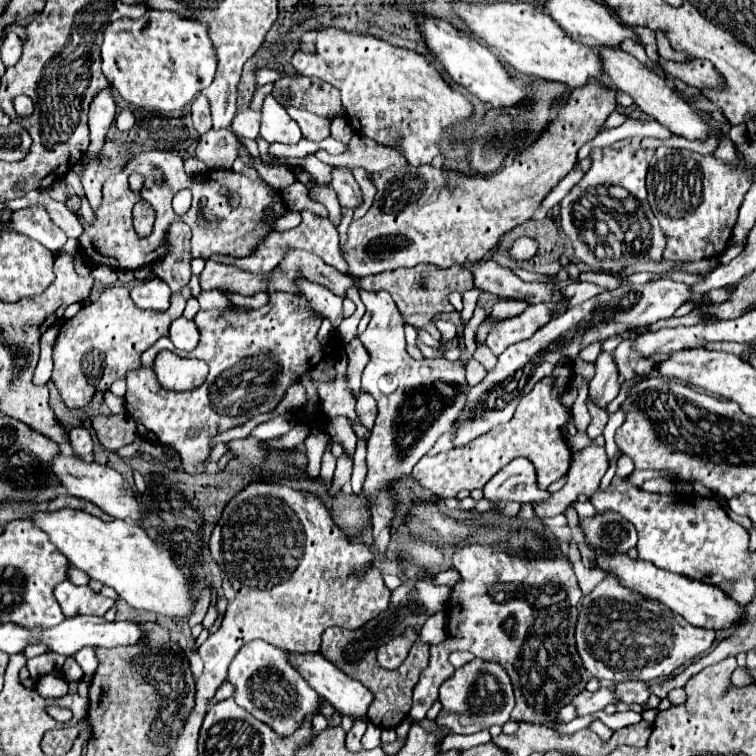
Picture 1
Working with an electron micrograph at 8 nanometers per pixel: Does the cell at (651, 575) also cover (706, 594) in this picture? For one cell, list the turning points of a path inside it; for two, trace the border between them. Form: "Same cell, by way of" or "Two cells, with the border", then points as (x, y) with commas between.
Same cell, by way of (656, 580)

